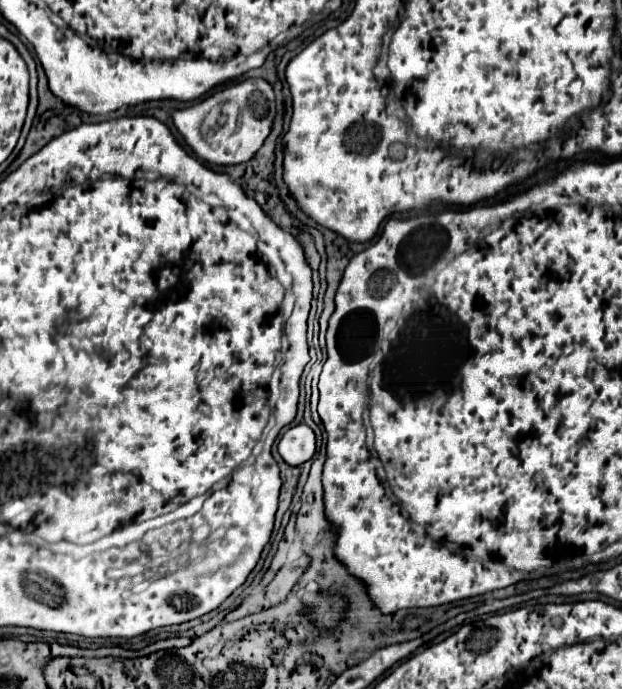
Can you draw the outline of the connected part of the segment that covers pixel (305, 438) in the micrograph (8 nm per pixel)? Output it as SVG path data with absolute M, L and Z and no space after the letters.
M305 423L289 427L279 439L279 455L289 465L301 465L315 455L315 433Z

